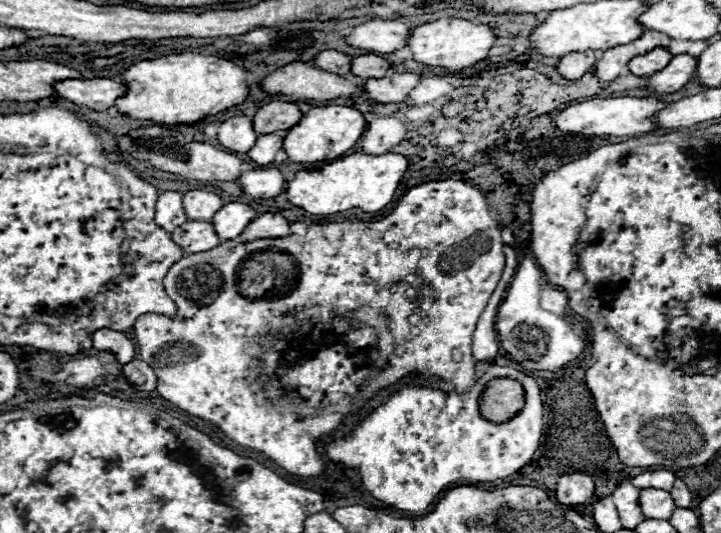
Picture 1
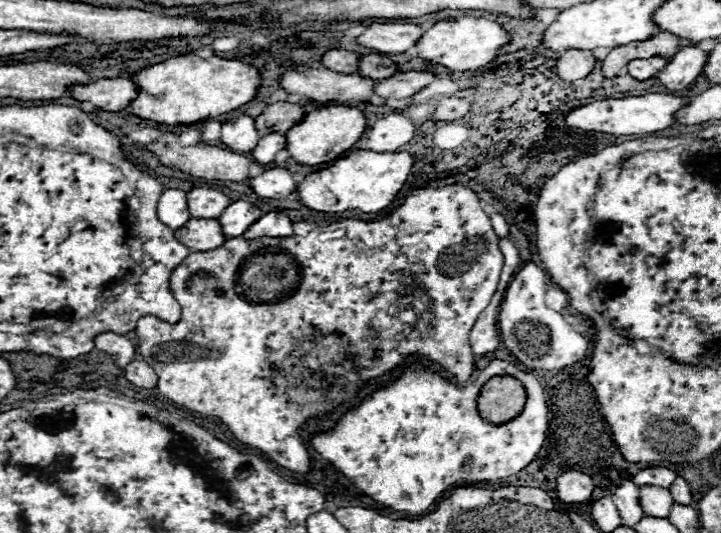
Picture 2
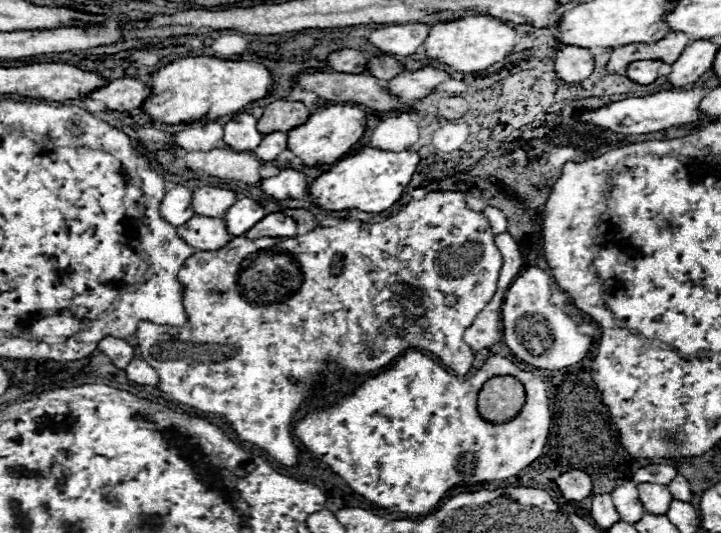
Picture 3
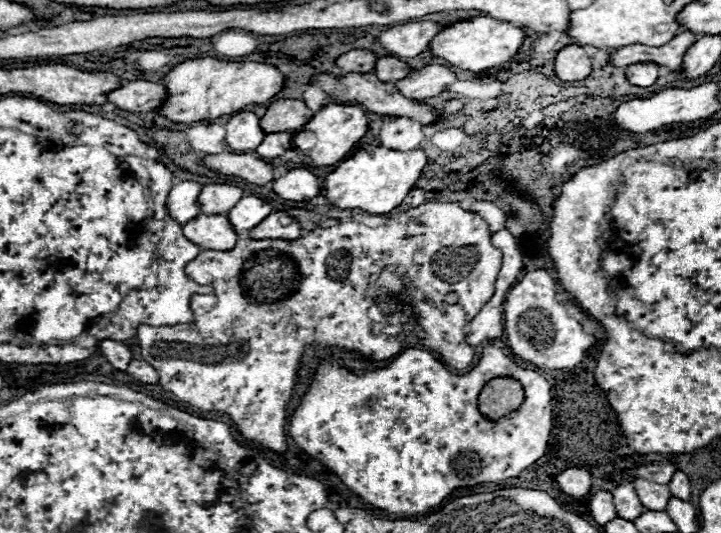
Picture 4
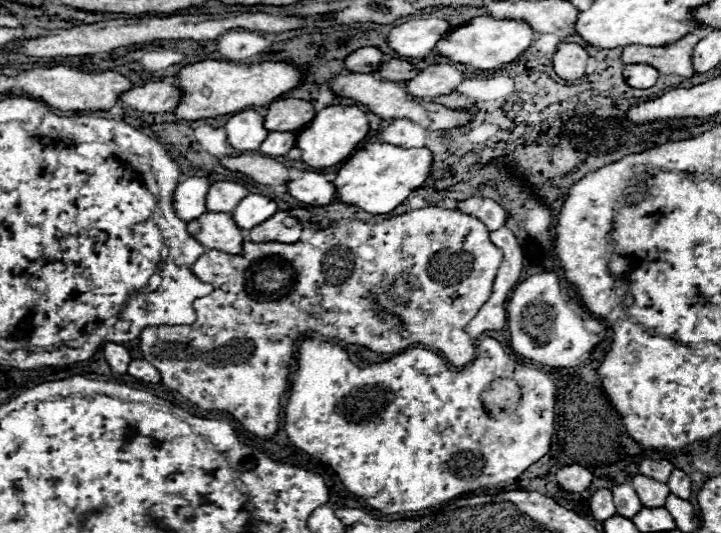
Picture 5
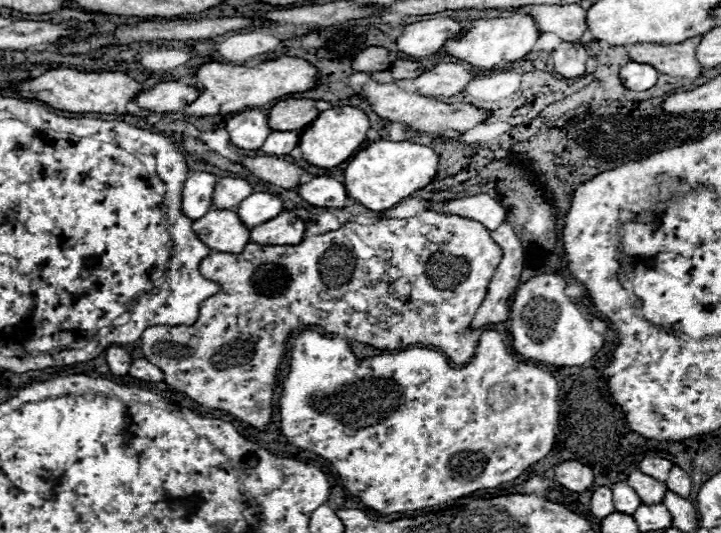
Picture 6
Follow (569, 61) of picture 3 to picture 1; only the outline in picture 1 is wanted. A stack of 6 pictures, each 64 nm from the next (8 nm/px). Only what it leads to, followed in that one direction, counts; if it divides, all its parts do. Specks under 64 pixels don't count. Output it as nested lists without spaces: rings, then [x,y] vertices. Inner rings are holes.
[[[584,50],[584,52],[568,52],[560,58],[558,62],[558,72],[566,80],[578,80],[582,78],[596,62],[594,50]]]

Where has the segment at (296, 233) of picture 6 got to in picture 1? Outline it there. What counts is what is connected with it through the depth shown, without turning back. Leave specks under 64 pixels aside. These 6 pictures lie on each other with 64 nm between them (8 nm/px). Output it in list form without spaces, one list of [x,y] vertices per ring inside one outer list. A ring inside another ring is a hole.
[[[264,212],[258,214],[258,218],[254,218],[254,222],[250,222],[250,226],[246,226],[246,230],[238,236],[240,242],[252,242],[258,238],[280,238],[280,236],[288,236],[290,228],[288,228],[288,220],[282,218],[280,214],[272,214],[272,212]]]

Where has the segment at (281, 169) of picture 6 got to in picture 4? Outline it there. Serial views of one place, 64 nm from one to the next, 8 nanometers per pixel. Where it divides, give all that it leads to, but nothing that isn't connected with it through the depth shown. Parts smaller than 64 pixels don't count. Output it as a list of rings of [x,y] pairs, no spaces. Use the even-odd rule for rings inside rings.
[[[234,152],[206,154],[202,158],[202,166],[224,176],[238,176],[258,186],[264,186],[274,180],[272,166],[266,164],[262,158],[258,158],[256,154],[234,154]]]

